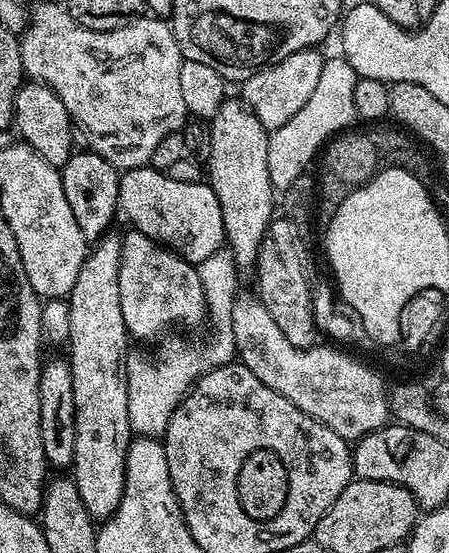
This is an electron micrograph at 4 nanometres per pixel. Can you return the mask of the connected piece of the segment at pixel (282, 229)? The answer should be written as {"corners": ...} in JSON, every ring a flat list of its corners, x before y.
{"corners":[[274,218,270,220,267,230,263,234,263,242,257,251,257,272,256,295,267,306,267,312,283,330,284,336,296,348,312,348,318,343,319,329,313,317,313,288,311,287,311,276,309,280,309,248,305,245,305,236,302,225,288,218]]}

